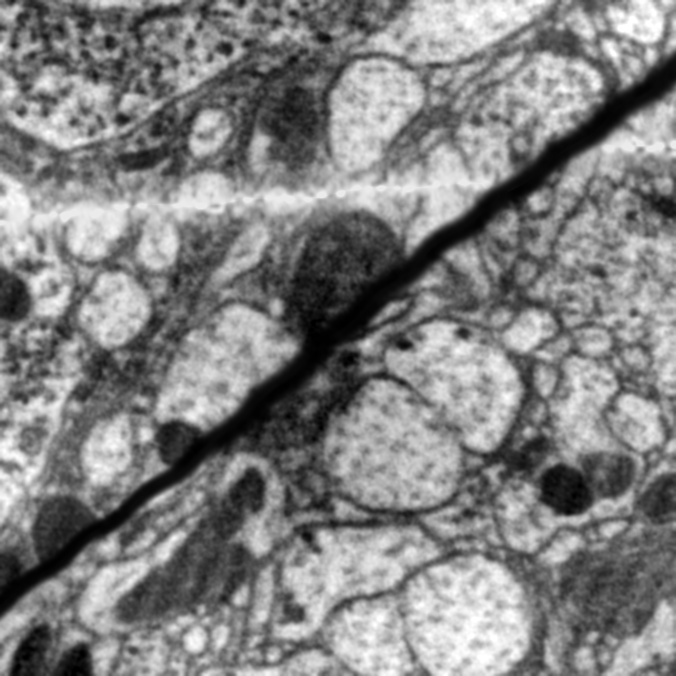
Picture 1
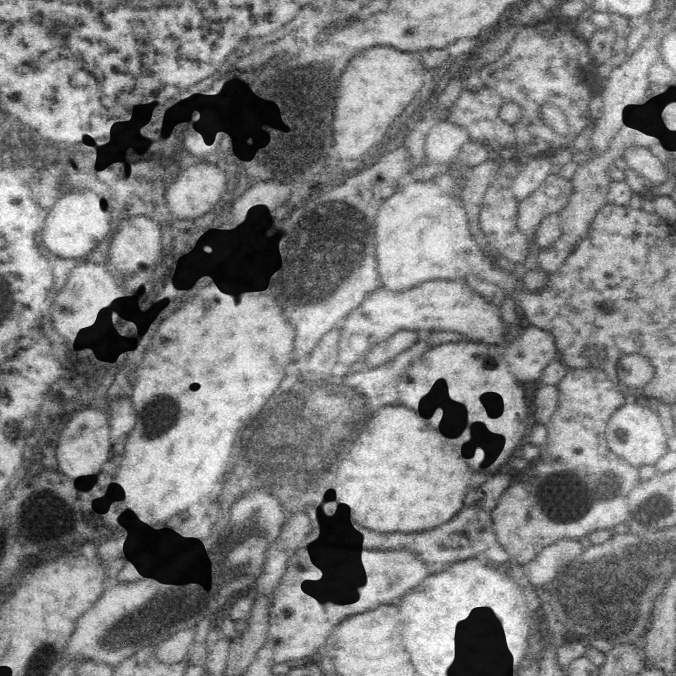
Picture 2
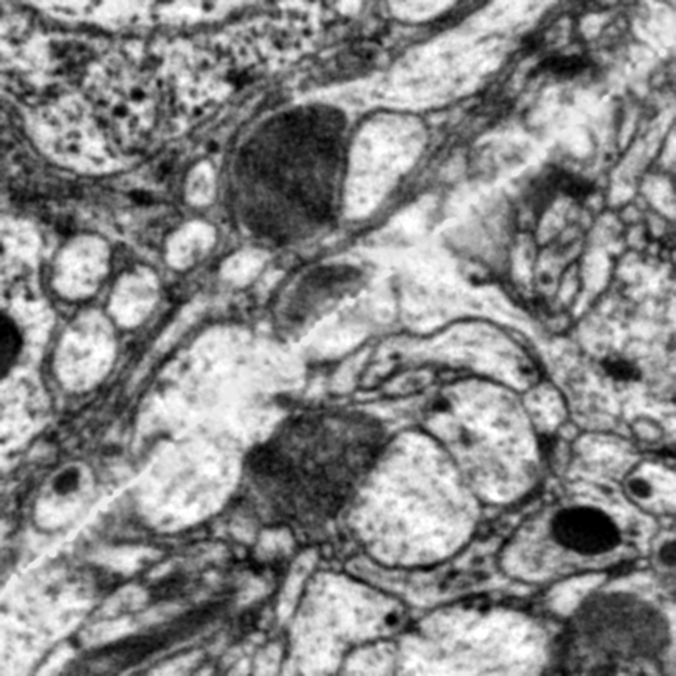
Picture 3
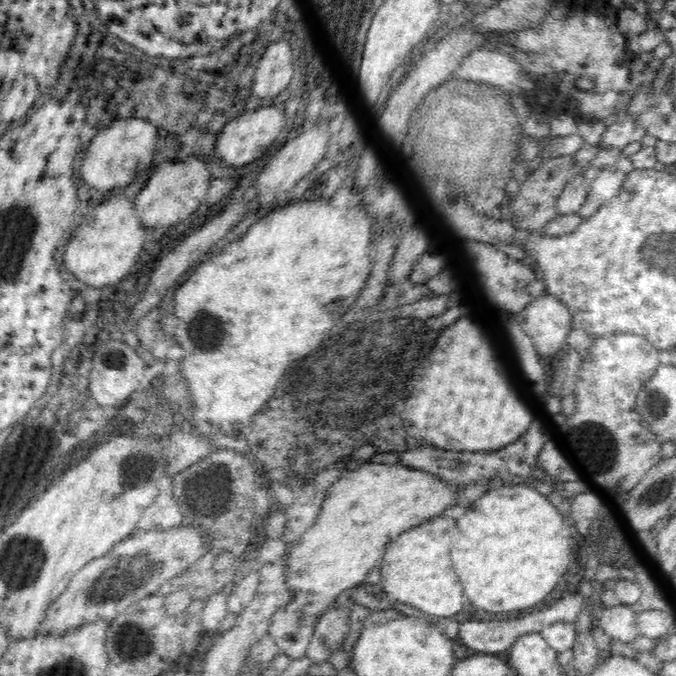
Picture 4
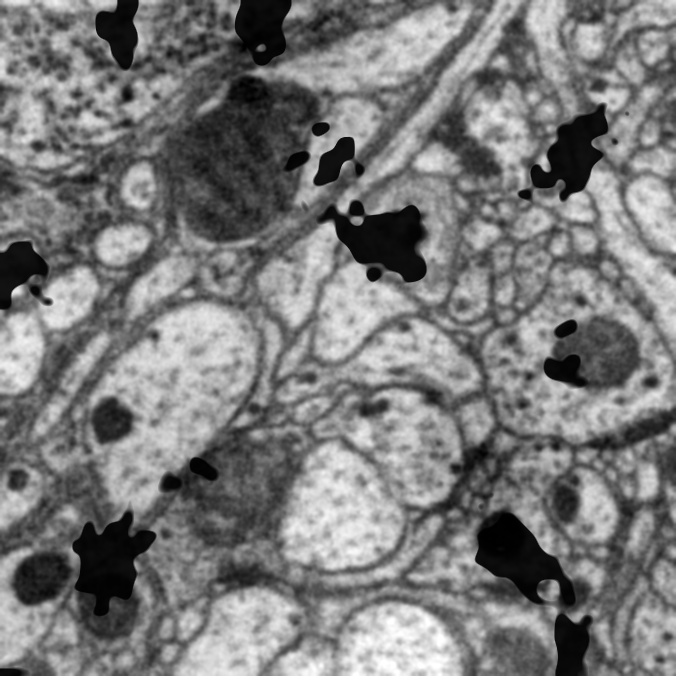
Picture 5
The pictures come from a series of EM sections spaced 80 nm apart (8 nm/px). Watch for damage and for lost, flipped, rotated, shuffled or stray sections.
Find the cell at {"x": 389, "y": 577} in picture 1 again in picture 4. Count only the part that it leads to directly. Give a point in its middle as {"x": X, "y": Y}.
{"x": 372, "y": 505}

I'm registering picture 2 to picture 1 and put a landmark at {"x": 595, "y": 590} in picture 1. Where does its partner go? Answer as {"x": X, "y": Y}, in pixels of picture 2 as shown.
{"x": 589, "y": 595}

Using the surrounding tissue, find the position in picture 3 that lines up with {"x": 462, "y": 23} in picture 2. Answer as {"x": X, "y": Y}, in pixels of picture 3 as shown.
{"x": 466, "y": 80}

